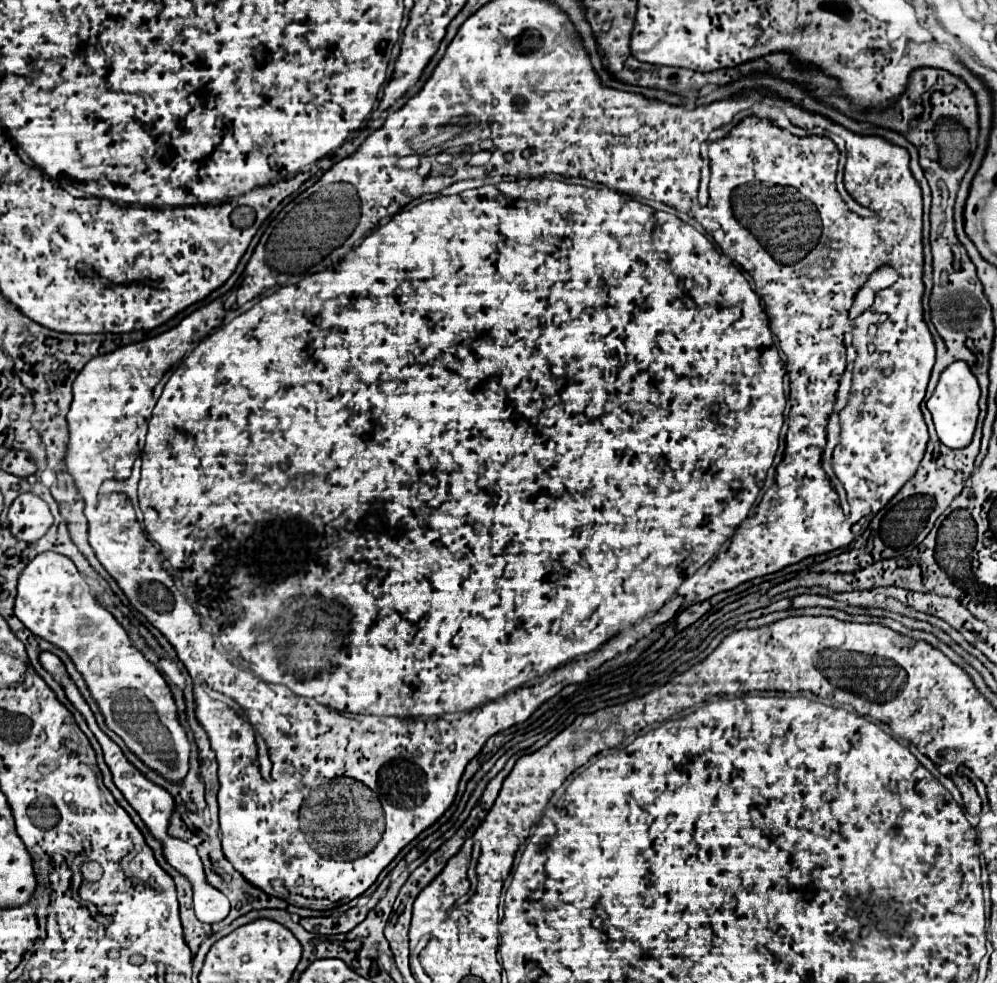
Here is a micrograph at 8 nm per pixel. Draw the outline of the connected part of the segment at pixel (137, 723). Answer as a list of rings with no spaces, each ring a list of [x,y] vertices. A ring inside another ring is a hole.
[[[43,552],[37,554],[27,568],[19,576],[17,586],[17,598],[15,598],[15,616],[39,638],[63,648],[71,660],[75,662],[77,670],[83,674],[93,698],[97,700],[107,726],[119,734],[127,748],[133,750],[141,760],[155,760],[155,766],[159,766],[159,774],[173,782],[181,782],[189,768],[189,742],[187,734],[181,728],[177,720],[177,708],[173,694],[159,674],[159,670],[129,642],[127,632],[121,628],[121,624],[107,612],[91,594],[89,584],[85,576],[79,574],[77,566],[63,554],[57,552]]]

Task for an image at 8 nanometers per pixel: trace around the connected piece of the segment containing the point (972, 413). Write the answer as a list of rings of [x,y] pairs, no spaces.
[[[957,360],[943,370],[933,396],[927,400],[927,408],[933,416],[939,440],[945,446],[965,448],[967,444],[971,444],[975,426],[977,426],[977,418],[979,418],[979,396],[981,396],[981,390],[979,390],[977,376],[973,374],[973,370],[969,368],[969,364],[965,360]]]

